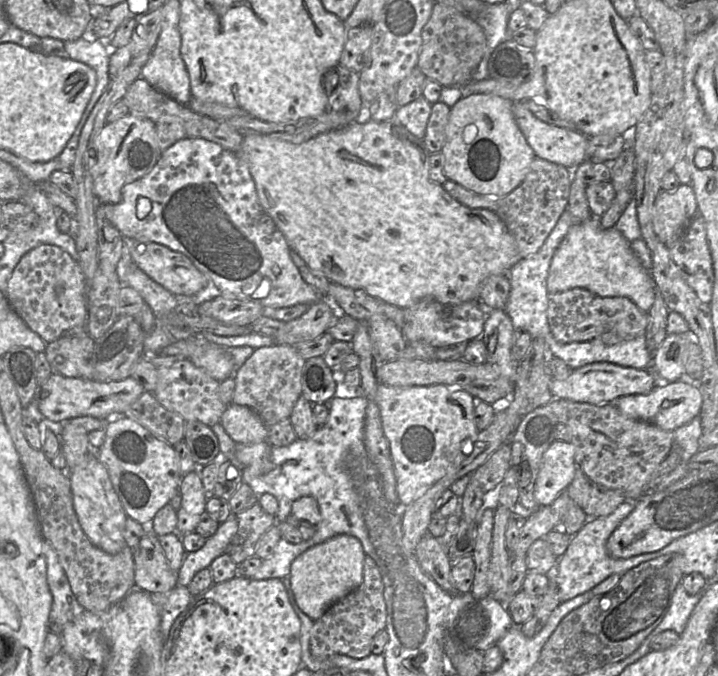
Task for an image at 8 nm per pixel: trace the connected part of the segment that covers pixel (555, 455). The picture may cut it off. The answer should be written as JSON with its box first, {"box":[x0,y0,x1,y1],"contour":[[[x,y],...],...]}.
{"box":[534,440,576,506],"contour":[[[555,440],[544,452],[534,486],[540,506],[551,505],[567,490],[576,472],[576,449],[572,442]]]}

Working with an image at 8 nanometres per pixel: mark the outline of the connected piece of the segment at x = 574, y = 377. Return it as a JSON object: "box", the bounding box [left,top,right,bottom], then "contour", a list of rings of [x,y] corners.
{"box":[549,362,656,405],"contour":[[[597,362],[571,370],[565,380],[550,376],[549,390],[555,398],[594,405],[615,403],[619,398],[635,394],[648,394],[656,386],[655,376],[647,369],[624,367],[609,362]]]}

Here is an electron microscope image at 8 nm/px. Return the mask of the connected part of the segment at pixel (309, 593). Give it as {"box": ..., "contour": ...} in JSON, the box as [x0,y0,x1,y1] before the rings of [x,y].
{"box":[289,534,365,621],"contour":[[[348,534],[336,535],[300,554],[291,564],[289,579],[301,611],[316,621],[333,604],[356,590],[363,582],[365,557],[361,542]]]}

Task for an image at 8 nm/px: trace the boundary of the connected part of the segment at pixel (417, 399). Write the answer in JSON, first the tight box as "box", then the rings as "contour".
{"box":[375,384,479,507],"contour":[[[379,384],[375,402],[389,442],[399,505],[406,507],[442,477],[461,469],[466,451],[474,445],[479,432],[474,417],[477,401],[468,392],[444,384],[407,387]]]}

